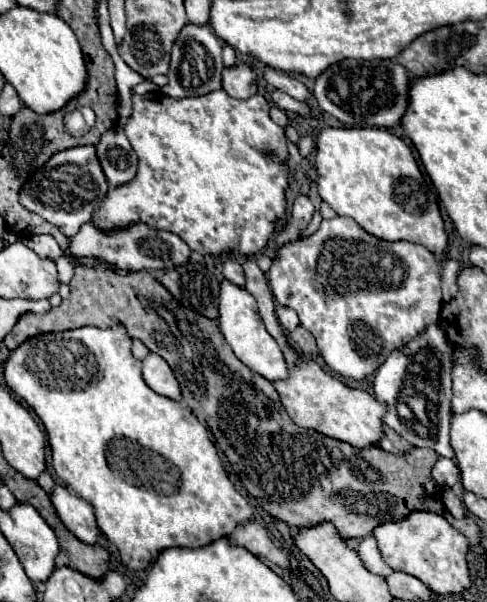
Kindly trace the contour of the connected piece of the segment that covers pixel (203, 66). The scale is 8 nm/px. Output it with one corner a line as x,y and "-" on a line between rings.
187,22
181,28
181,32
173,44
171,64
169,64
169,72
167,72
169,82
161,88
161,92
175,100
209,94
209,92
221,88
221,70
223,70
221,44
219,44
217,36
213,34
213,30
207,24

